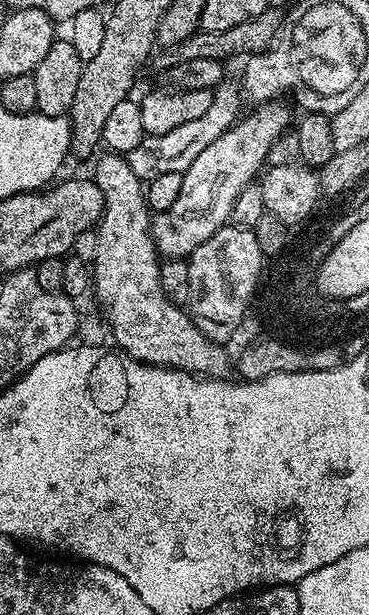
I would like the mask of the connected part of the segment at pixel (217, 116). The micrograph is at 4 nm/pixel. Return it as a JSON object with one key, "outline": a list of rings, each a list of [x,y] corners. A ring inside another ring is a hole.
{"outline":[[[225,79],[211,90],[211,95],[212,102],[206,115],[202,115],[202,119],[182,123],[182,127],[174,127],[174,131],[166,131],[166,135],[154,135],[153,137],[146,135],[142,139],[142,143],[138,143],[138,147],[134,147],[134,151],[126,154],[134,175],[140,177],[142,182],[146,183],[158,175],[167,173],[185,173],[190,167],[190,163],[194,163],[194,159],[198,159],[198,155],[202,155],[202,151],[206,151],[206,147],[210,147],[210,143],[214,143],[214,139],[221,137],[230,126],[236,124],[242,113],[240,110],[241,82]]]}

